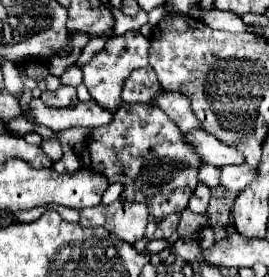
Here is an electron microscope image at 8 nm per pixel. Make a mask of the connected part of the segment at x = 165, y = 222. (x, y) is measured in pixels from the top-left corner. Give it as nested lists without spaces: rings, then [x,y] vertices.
[[[168,215],[166,219],[162,219],[158,225],[156,225],[156,231],[154,231],[154,239],[170,239],[176,231],[176,225],[178,225],[178,217],[180,215]]]

